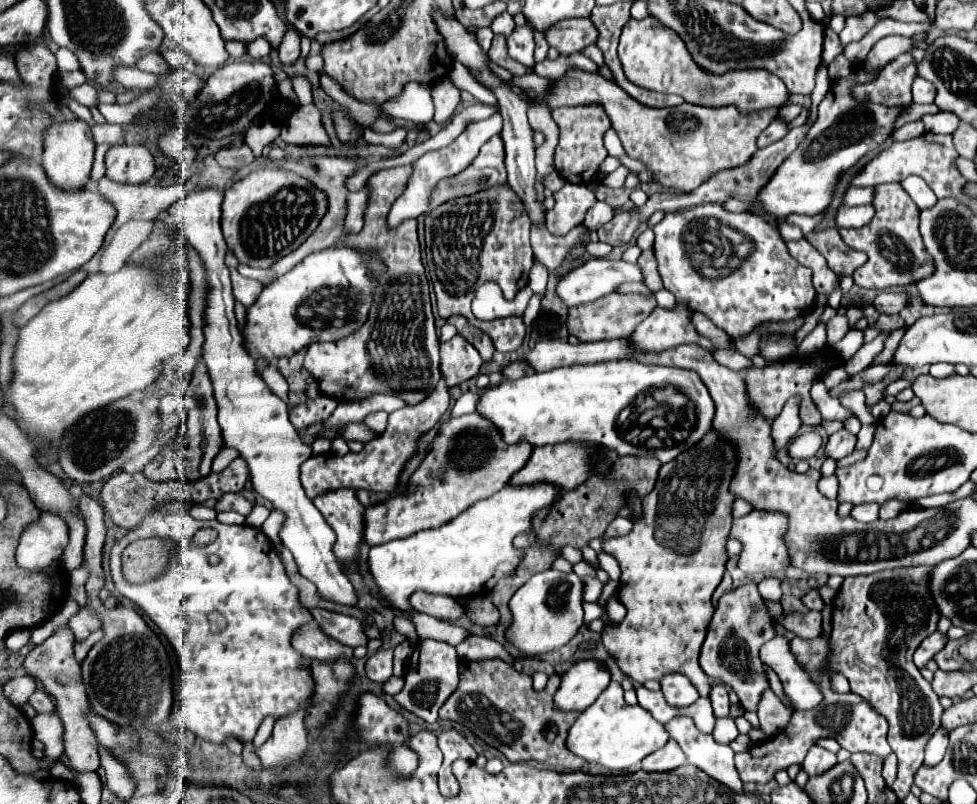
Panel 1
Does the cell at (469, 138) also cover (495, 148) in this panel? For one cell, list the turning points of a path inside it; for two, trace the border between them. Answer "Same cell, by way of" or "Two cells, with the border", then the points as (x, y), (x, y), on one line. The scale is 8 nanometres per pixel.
Two cells, with the border (439, 184), (444, 179), (455, 178), (456, 175), (465, 171), (478, 156), (482, 145), (487, 143), (488, 139), (491, 139), (494, 135), (500, 134)

